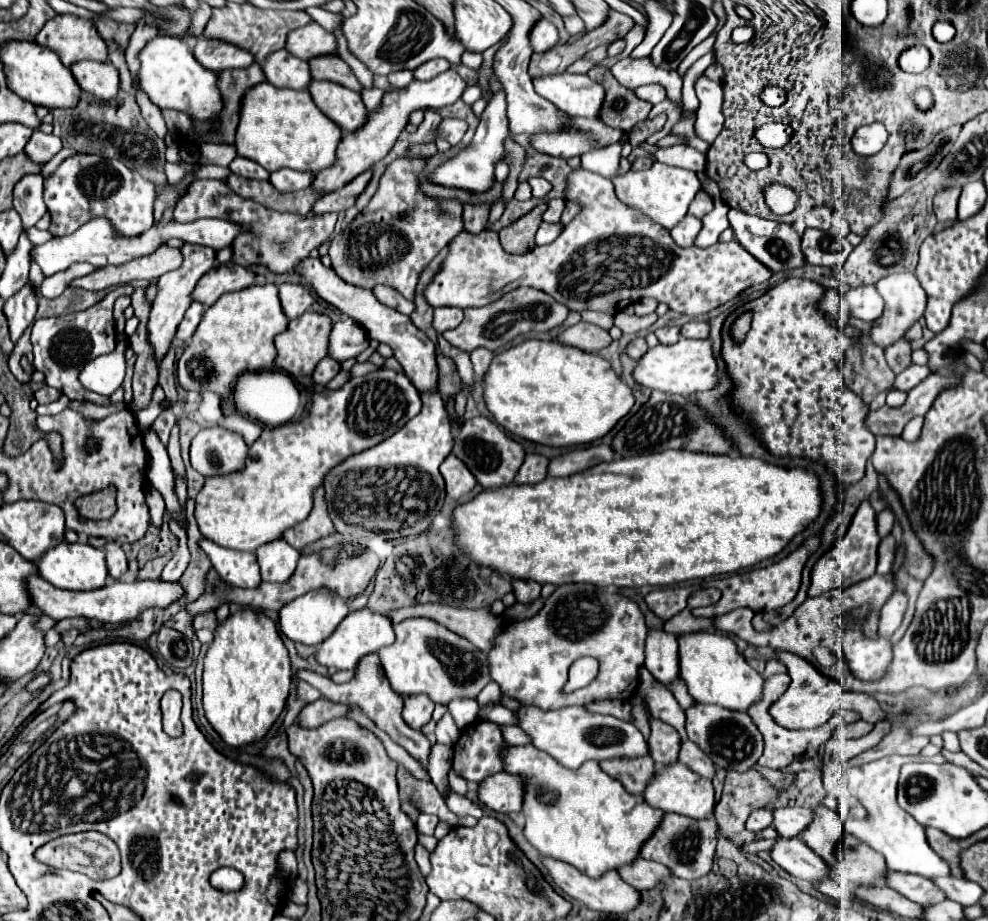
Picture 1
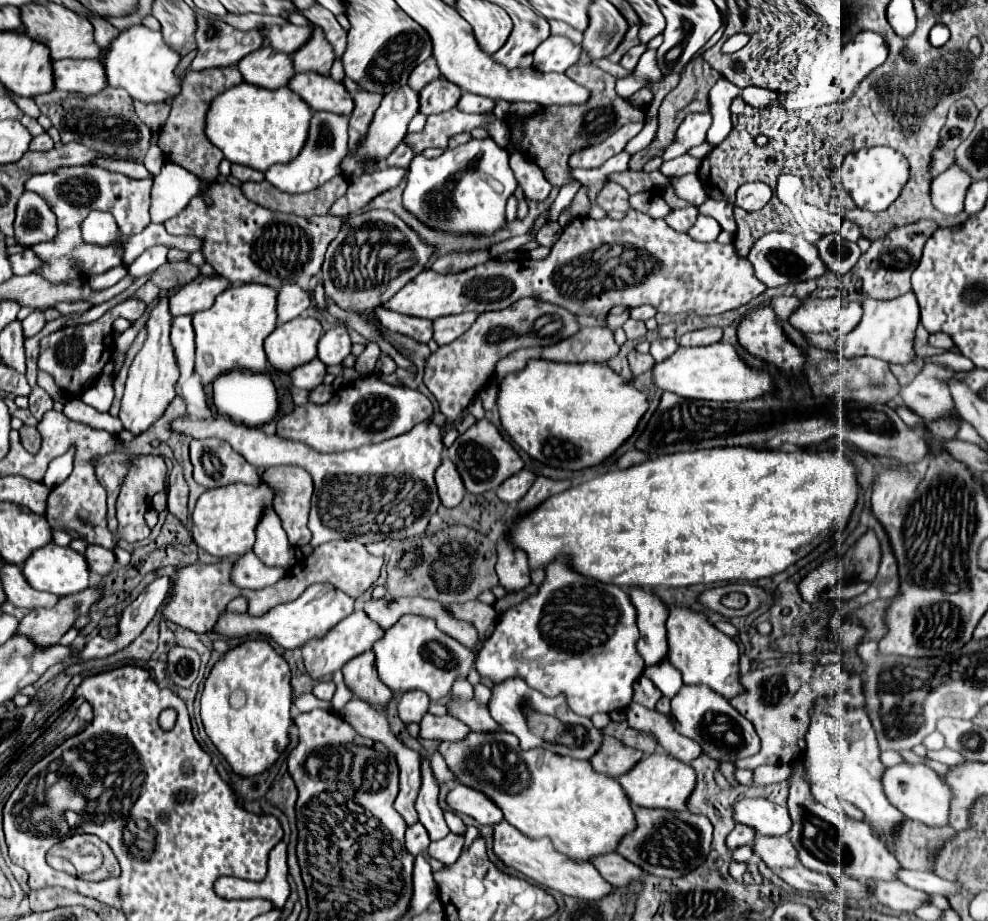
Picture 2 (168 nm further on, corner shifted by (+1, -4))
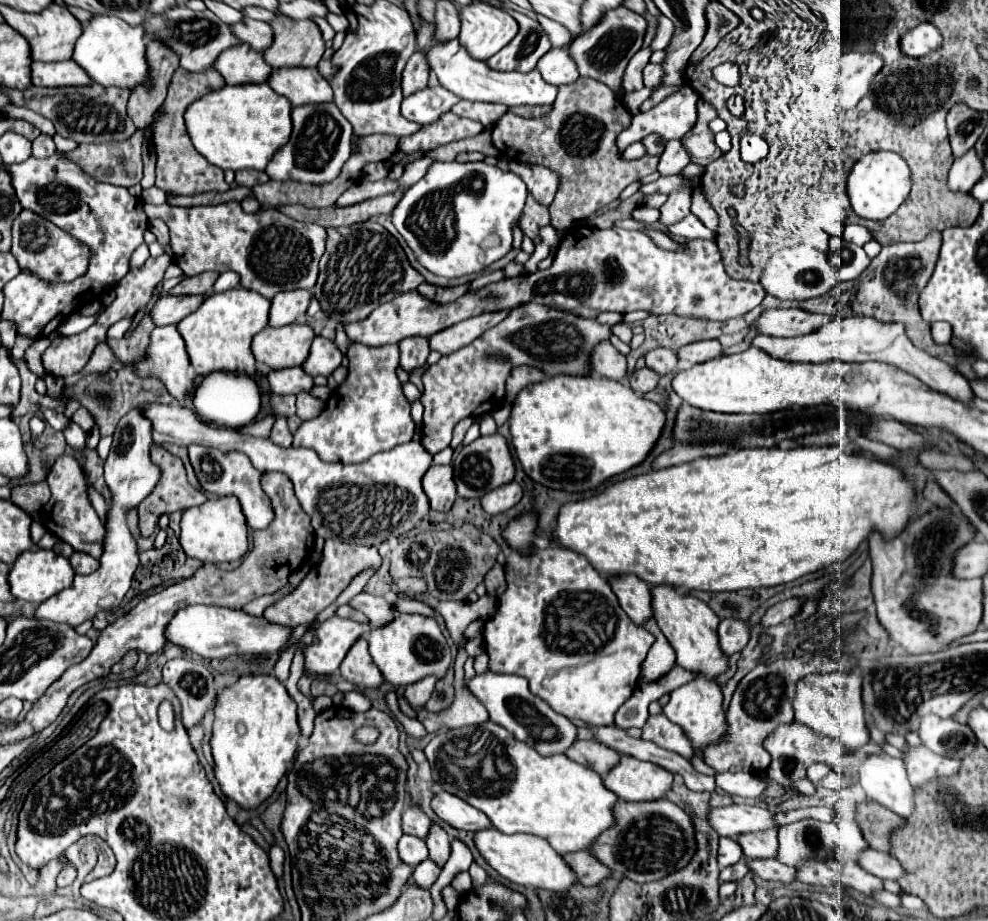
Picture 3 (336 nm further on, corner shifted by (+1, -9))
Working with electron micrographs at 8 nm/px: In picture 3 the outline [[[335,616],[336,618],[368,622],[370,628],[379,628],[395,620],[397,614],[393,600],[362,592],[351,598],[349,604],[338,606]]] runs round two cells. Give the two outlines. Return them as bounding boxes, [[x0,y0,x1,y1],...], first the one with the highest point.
[[348,592,397,628],[335,604,368,622]]

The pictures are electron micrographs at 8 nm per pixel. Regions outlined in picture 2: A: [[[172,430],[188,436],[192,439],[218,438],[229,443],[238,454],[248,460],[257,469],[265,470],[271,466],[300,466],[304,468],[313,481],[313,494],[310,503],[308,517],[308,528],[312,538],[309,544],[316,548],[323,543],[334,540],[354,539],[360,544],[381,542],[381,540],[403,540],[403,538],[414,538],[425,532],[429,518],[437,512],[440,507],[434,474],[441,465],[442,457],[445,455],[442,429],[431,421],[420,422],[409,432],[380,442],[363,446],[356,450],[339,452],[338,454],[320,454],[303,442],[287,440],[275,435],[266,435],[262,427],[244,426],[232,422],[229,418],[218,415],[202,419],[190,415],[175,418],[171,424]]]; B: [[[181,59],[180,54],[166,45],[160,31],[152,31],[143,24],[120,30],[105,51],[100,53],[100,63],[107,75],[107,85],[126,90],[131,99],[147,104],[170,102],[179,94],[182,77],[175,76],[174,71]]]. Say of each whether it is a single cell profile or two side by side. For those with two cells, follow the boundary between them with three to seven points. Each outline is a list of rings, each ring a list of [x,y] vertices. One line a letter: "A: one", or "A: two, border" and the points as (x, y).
A: one
B: one

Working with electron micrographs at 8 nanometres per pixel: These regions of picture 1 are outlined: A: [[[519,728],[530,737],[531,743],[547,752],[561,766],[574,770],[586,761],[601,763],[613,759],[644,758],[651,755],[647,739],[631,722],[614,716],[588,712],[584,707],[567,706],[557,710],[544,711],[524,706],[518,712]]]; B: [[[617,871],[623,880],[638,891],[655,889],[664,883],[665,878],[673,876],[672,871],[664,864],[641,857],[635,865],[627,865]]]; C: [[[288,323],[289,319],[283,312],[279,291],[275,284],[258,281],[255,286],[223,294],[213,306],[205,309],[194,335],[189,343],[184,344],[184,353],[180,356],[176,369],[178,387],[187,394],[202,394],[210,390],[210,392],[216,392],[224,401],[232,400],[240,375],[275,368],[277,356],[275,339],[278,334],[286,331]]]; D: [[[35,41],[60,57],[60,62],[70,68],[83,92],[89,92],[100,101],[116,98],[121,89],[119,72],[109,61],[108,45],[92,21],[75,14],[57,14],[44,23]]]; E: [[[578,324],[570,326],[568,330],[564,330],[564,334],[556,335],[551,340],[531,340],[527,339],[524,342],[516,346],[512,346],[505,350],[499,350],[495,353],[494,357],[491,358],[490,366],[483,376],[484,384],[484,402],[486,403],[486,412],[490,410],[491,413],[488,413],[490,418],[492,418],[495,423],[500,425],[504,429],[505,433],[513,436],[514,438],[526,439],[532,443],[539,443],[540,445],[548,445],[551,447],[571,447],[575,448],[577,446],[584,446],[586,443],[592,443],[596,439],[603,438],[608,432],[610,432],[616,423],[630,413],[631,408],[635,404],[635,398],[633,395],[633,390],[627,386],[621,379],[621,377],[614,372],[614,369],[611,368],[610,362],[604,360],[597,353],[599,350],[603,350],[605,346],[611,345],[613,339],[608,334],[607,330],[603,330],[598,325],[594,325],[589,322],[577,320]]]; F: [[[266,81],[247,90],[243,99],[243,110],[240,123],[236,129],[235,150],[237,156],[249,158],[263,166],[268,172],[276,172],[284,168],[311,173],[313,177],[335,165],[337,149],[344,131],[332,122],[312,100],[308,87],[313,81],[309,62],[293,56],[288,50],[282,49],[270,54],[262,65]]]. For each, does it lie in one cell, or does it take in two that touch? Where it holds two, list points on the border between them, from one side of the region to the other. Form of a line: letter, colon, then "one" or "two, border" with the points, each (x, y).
A: one
B: one
C: one
D: two, border (108, 61), (101, 62), (84, 59), (77, 61), (69, 67)
E: two, border (555, 336), (558, 341), (596, 353)
F: two, border (266, 81), (278, 87), (306, 90)

